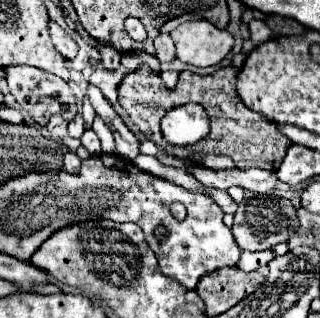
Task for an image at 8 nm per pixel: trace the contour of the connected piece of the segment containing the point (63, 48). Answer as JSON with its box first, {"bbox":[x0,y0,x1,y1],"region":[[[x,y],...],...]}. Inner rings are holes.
{"bbox":[51,24,78,59],"region":[[[51,24],[51,38],[53,38],[53,44],[55,44],[55,48],[66,59],[74,59],[78,53],[78,46],[75,44],[75,41],[65,30],[61,30],[59,26],[55,26],[55,24]]]}

